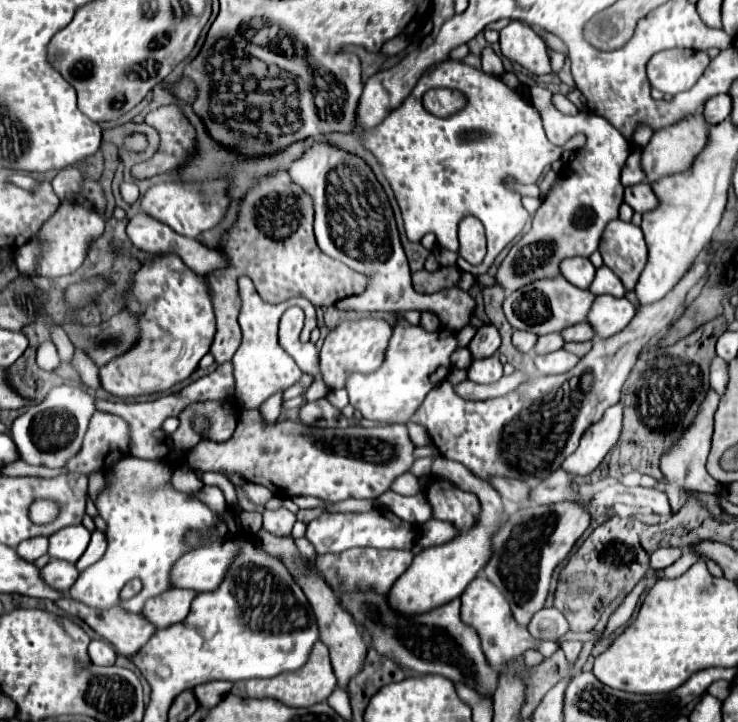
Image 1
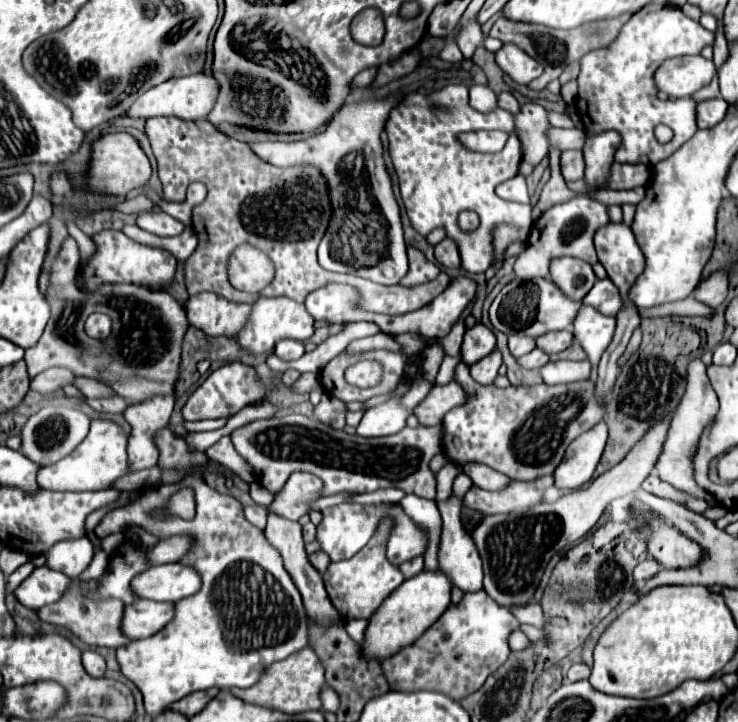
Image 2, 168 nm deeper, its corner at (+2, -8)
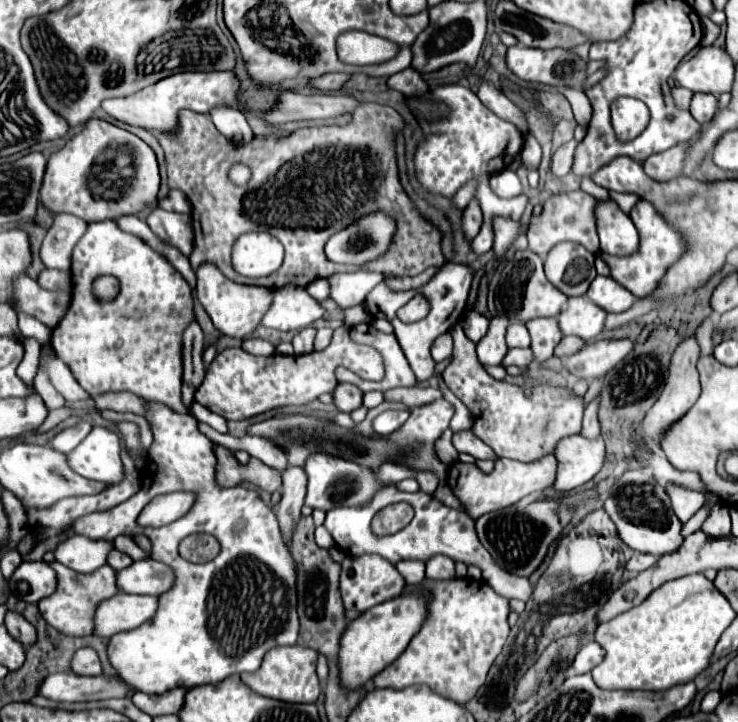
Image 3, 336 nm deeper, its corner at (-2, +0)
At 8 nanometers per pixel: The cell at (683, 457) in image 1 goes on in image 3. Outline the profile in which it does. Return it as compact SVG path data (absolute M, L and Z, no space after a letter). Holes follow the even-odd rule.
M707 317L699 325L699 331L695 335L697 335L697 343L701 347L701 355L711 355L713 353L713 341L711 341L711 335L713 335L713 317Z

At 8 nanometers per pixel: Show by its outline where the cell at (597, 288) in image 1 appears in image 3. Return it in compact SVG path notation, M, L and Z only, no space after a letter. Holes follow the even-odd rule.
M601 275L593 279L587 297L607 313L627 311L627 307L631 307L635 301L635 295L625 287L621 287L613 277L601 277Z

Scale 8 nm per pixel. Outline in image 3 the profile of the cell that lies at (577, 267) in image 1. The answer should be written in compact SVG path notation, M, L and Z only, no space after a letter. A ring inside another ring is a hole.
M559 243L545 257L547 279L565 295L585 295L595 279L595 255L577 243Z

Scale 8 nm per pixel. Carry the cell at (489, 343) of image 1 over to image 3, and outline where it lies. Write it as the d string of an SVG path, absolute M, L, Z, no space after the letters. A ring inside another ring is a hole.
M465 311L463 317L461 317L461 327L465 329L465 335L473 341L473 343L479 343L485 333L487 333L487 327L489 327L489 319L479 315L477 311Z

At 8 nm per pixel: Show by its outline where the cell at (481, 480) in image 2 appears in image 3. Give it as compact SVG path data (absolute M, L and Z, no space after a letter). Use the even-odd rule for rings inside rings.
M465 429L453 435L453 445L457 447L459 453L469 453L475 459L495 459L495 453L491 451L491 447L487 447L487 443L483 443L473 431Z

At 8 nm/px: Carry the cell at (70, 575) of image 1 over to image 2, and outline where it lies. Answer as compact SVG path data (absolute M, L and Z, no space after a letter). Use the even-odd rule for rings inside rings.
M43 565L43 567L37 567L17 587L15 597L19 599L19 603L25 603L31 609L41 609L45 605L59 601L69 585L71 585L71 579L67 575Z

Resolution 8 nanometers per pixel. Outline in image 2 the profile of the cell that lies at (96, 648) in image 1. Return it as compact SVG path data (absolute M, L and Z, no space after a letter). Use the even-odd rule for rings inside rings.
M85 651L83 653L83 667L91 677L103 677L105 675L105 659L97 651Z

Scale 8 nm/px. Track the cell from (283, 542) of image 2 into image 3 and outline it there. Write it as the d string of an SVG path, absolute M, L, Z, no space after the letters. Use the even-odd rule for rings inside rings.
M287 467L283 471L283 499L275 505L275 515L281 525L281 533L285 537L291 535L293 525L299 521L303 499L307 489L307 475L303 475L303 467Z

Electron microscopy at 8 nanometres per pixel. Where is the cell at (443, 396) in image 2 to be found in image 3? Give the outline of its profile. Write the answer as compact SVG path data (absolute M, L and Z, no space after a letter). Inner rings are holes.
M399 387L399 389L389 389L383 393L385 401L399 401L407 405L409 409L431 403L441 399L441 391L437 387Z

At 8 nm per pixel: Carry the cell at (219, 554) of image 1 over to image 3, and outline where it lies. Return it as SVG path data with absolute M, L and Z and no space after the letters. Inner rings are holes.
M141 559L127 569L117 571L119 591L139 595L161 595L173 585L173 571L153 559Z

